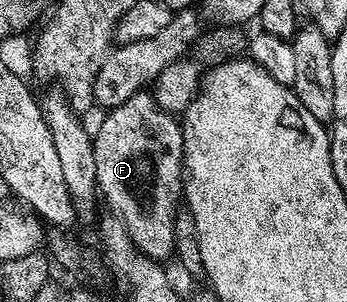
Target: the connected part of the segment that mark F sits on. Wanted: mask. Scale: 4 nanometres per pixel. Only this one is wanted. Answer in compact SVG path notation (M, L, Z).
M144 89L108 112L93 145L100 198L127 225L131 241L144 255L165 261L174 254L176 215L183 203L185 150L180 122Z

